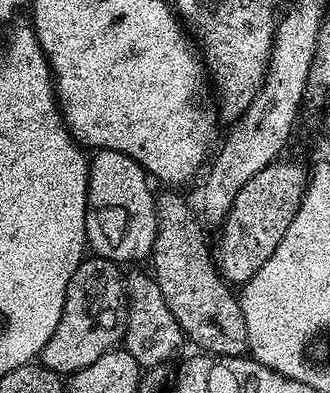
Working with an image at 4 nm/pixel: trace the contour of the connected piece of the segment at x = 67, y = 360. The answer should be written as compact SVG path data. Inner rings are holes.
M98 256L85 258L66 286L64 309L39 360L46 368L61 375L71 375L87 368L105 351L113 350L123 338L125 318L125 282L113 260Z

